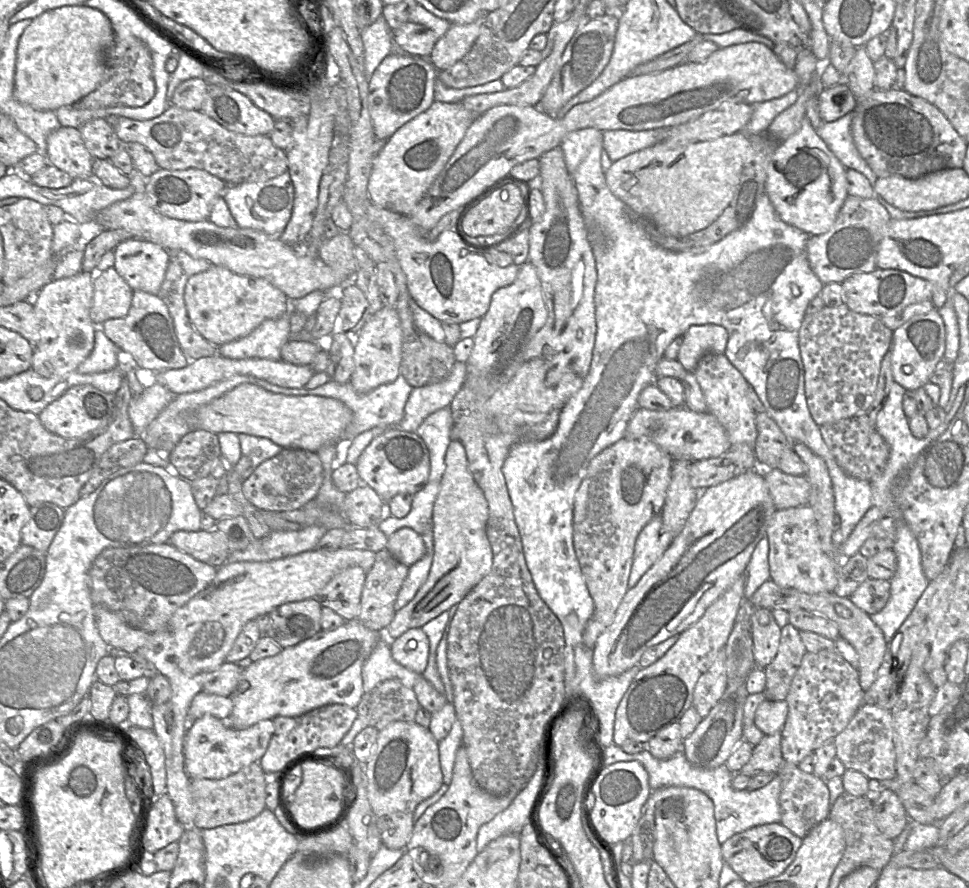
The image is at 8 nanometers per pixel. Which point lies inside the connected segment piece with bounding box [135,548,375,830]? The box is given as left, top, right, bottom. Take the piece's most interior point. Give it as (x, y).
(200, 634)

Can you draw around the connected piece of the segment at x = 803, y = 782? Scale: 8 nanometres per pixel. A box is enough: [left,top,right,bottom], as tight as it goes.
[776,763,829,839]

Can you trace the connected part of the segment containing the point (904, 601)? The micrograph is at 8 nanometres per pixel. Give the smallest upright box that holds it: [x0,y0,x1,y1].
[869,521,929,643]

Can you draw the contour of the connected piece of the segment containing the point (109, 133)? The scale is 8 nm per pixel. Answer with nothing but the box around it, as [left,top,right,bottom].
[79,119,125,160]

